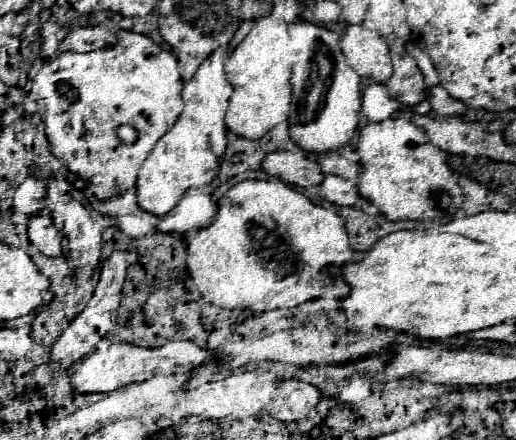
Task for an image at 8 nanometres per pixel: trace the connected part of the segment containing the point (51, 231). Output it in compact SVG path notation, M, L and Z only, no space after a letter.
M43 214L31 216L29 226L27 226L27 234L35 236L43 254L49 254L49 256L61 254L63 234L61 234L61 230L57 228L57 224L51 216L43 216Z

